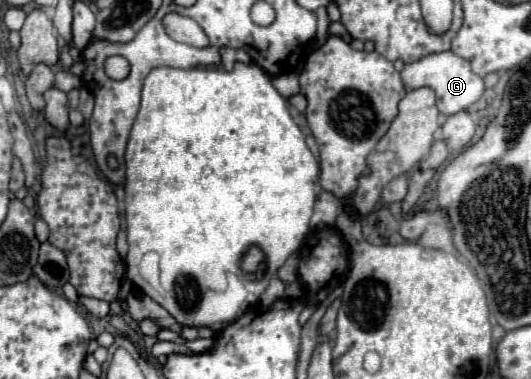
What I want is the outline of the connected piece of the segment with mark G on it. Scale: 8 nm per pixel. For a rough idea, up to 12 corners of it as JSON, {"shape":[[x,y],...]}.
{"shape":[[454,52],[424,56],[400,74],[432,88],[444,116],[470,108],[484,80]]}

